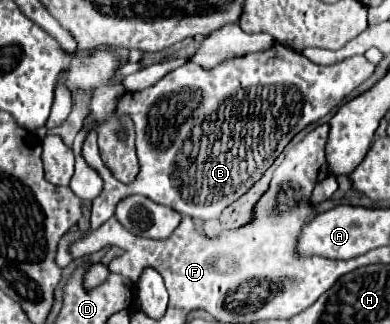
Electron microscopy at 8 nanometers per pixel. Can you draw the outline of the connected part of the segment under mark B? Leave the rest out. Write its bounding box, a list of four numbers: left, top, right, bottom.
[82,43,374,229]

